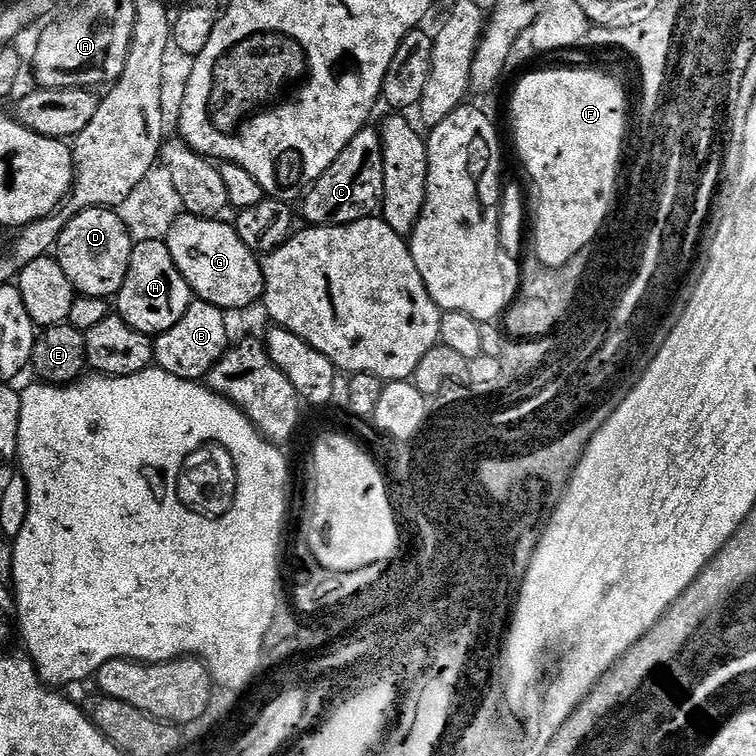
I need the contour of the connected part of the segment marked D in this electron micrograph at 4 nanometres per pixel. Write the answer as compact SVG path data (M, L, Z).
M88 208L75 213L56 240L54 259L62 266L66 278L81 297L115 297L128 273L134 236L116 210Z

